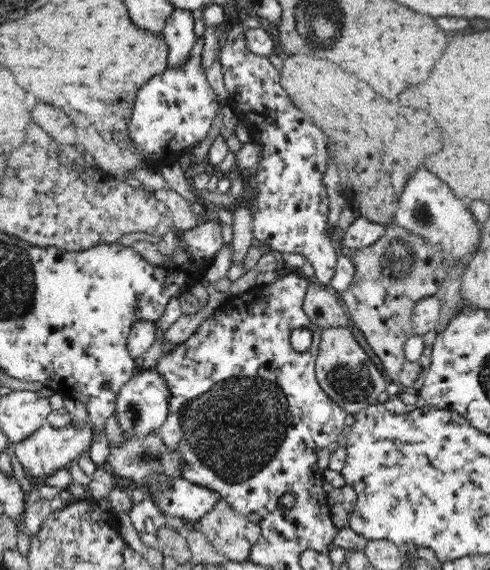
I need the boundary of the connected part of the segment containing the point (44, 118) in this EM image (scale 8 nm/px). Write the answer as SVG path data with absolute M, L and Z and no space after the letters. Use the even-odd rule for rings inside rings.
M41 103L33 109L31 115L33 115L33 121L37 125L41 125L41 128L53 139L57 139L59 143L72 146L75 141L78 141L75 124L61 109L47 105L47 103Z

